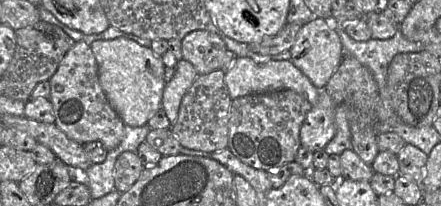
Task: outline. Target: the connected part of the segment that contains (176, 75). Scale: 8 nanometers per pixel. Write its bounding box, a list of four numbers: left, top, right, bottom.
[161,59,198,125]

